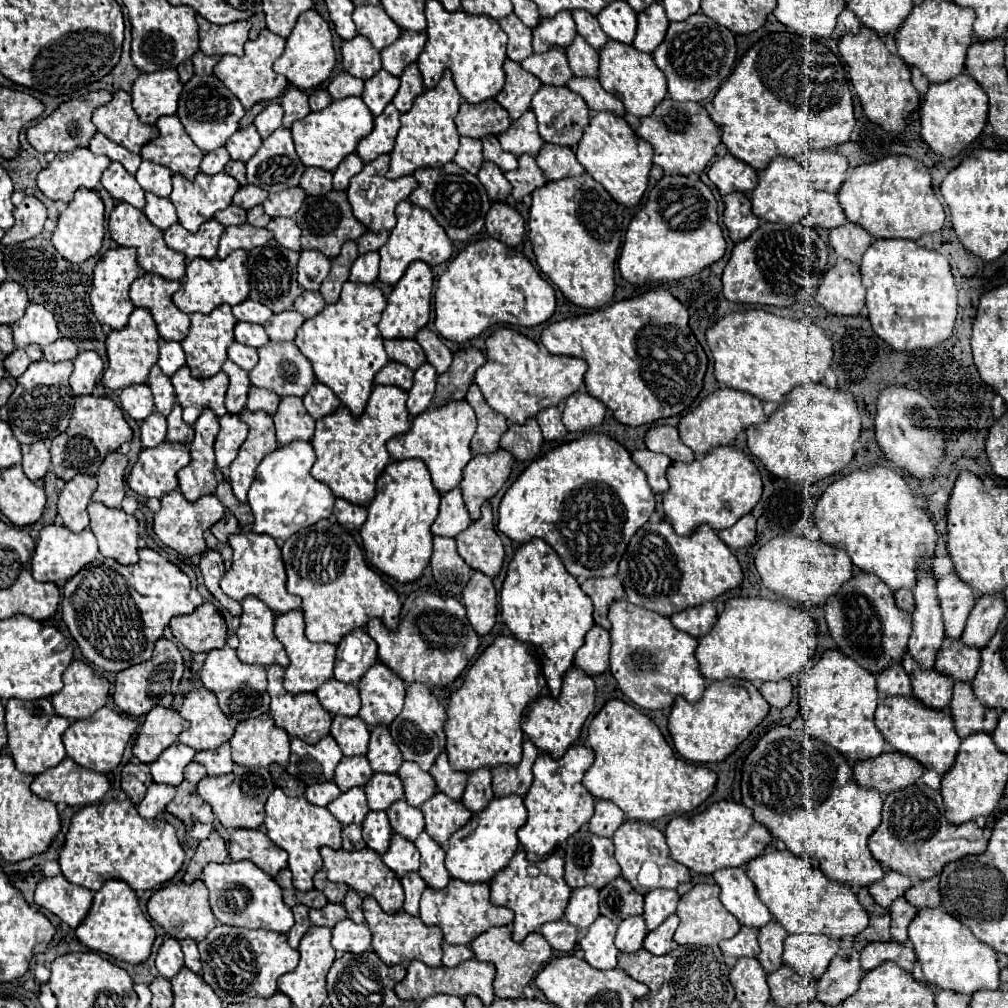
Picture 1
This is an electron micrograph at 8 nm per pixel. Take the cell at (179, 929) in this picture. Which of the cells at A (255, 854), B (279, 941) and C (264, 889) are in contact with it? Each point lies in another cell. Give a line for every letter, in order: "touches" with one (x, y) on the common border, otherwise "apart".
A: apart
B: touches (209, 933)
C: touches (209, 901)

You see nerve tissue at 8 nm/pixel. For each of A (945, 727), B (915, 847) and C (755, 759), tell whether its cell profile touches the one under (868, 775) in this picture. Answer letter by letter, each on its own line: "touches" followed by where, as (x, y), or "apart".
A: touches (907, 755)
B: touches (901, 788)
C: touches (862, 785)

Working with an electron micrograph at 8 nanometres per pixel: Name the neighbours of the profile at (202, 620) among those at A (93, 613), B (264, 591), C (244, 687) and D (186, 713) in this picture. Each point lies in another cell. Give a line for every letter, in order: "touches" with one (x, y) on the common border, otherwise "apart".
A: touches (179, 615)
B: apart
C: touches (215, 648)
D: apart

